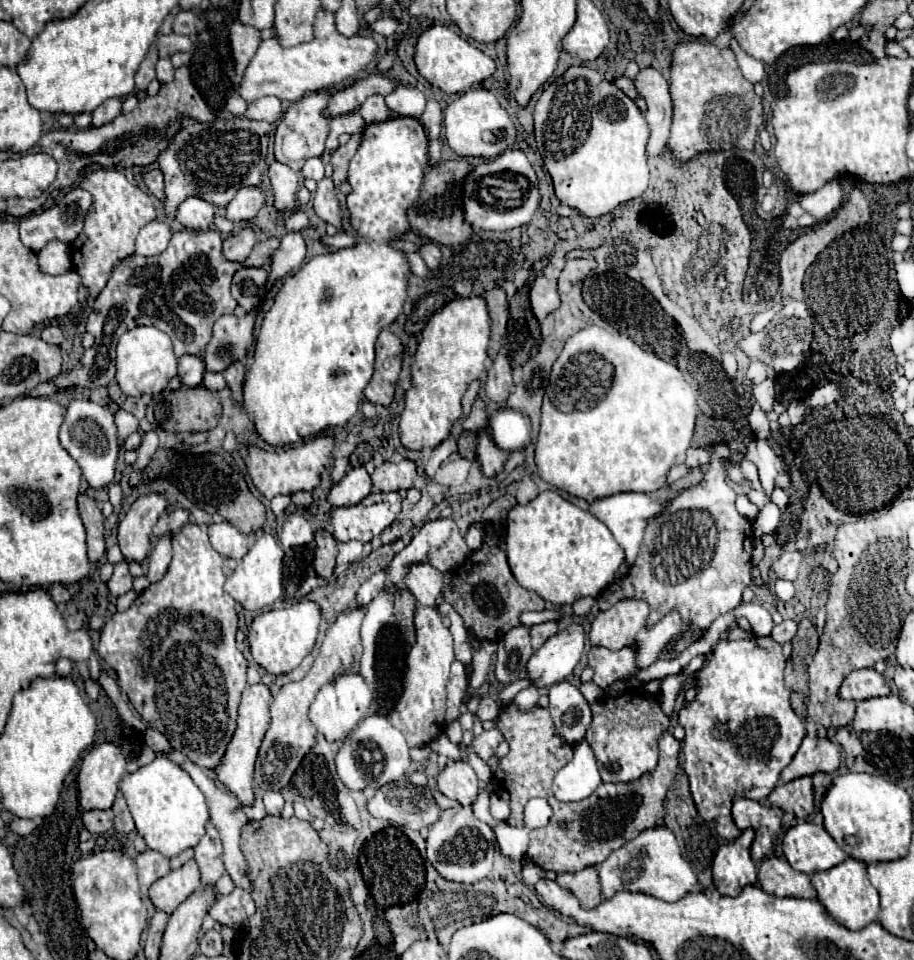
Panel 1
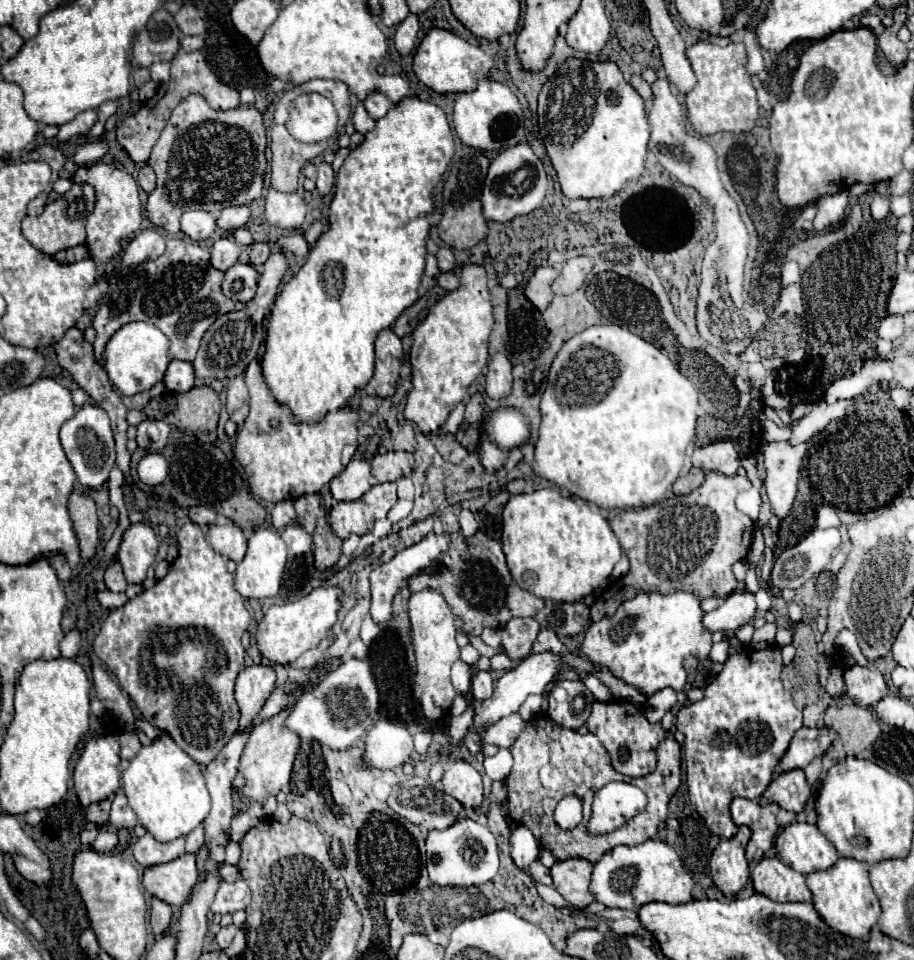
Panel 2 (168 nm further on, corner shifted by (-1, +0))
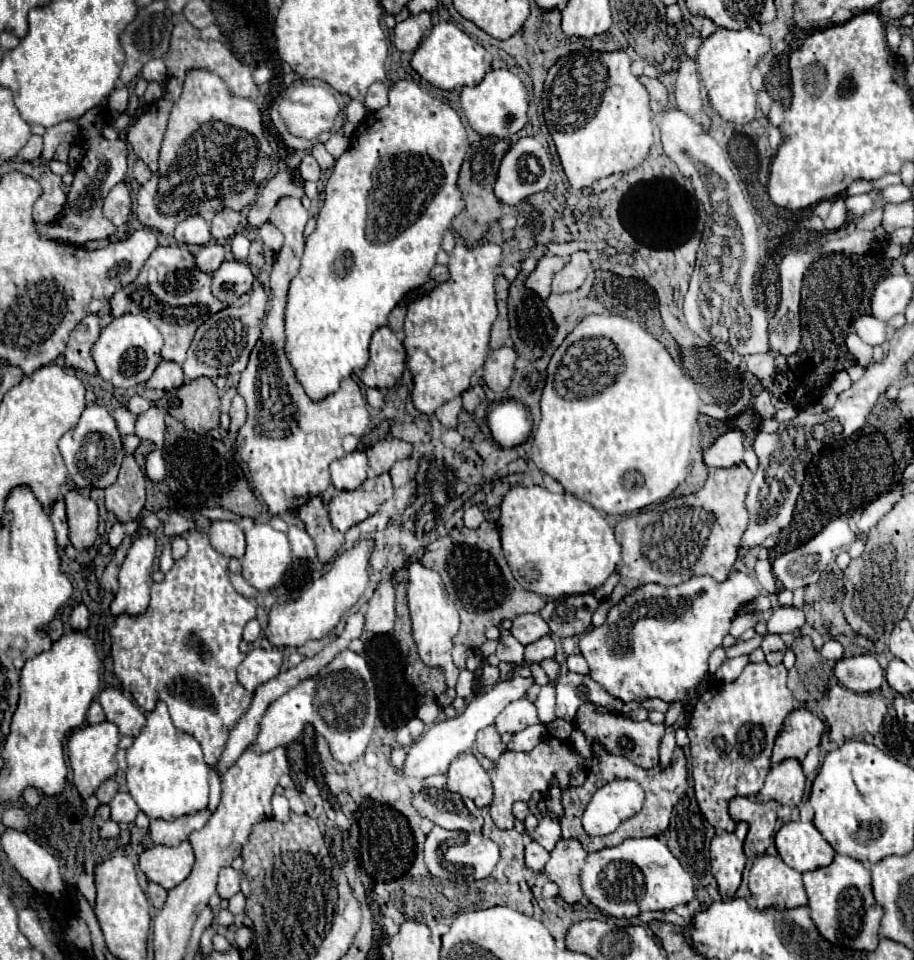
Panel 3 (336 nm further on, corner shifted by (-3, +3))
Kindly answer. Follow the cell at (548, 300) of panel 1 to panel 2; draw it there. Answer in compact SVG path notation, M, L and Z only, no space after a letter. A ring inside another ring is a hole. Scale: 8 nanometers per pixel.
M540 266L534 276L530 278L530 282L526 284L526 298L540 310L544 312L550 302L552 302L552 282L558 278L558 270L554 270L552 266Z

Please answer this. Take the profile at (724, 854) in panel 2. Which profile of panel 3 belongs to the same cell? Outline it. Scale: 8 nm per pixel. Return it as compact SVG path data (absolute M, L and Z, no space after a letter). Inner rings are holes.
M739 822L734 833L718 833L710 843L712 875L724 899L732 899L742 881L742 871L746 865L743 850L746 831L746 822Z

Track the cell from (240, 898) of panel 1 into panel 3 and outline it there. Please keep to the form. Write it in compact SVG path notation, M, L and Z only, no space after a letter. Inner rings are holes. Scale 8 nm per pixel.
M224 867L218 877L218 895L222 899L230 899L238 891L240 891L240 873L232 867Z

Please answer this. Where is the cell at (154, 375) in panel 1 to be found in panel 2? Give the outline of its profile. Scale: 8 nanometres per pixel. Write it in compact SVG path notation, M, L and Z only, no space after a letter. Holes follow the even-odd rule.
M130 322L122 326L108 342L104 358L106 358L106 372L110 382L120 390L124 396L134 396L138 392L150 390L154 384L164 380L166 368L170 364L170 340L152 324L146 322Z

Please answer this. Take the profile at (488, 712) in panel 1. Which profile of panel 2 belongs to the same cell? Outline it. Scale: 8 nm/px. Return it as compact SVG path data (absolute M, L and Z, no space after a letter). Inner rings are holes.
M476 672L476 676L472 678L472 696L474 700L480 704L482 700L488 700L492 696L492 678L490 678L490 672Z

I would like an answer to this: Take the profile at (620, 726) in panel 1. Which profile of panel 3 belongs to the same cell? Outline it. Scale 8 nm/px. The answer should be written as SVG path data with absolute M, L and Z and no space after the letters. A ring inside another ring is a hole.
M592 703L580 705L572 725L584 733L588 743L598 741L604 745L604 749L608 749L608 753L624 755L626 759L634 761L642 769L650 769L650 767L658 765L658 747L660 747L660 739L664 735L664 725L654 725L650 721L640 723L640 721L624 719L622 715L616 715L616 713L600 715L600 713L596 713L596 707Z

